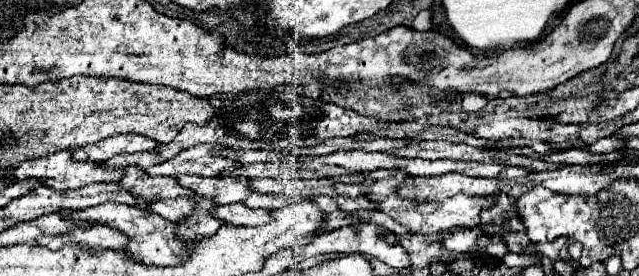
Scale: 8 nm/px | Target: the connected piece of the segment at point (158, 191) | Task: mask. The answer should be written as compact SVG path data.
M132 164L126 166L124 180L118 182L122 188L132 192L134 196L140 196L144 202L164 200L164 198L196 198L196 194L184 186L178 184L174 176L148 176L144 168Z

